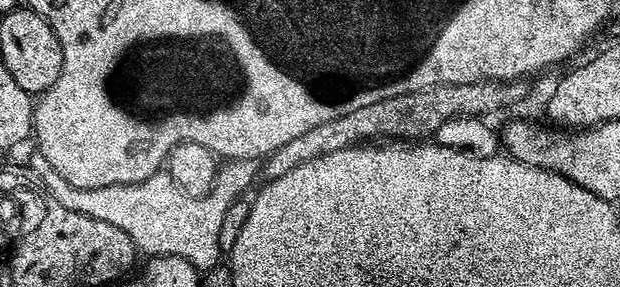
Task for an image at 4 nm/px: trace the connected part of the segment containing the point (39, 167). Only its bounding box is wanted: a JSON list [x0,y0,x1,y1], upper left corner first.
[32,154,259,270]

